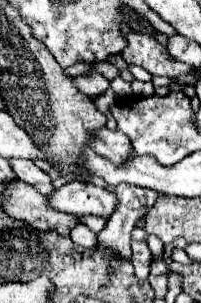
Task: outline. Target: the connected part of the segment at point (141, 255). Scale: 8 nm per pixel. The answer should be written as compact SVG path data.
M132 241L132 263L136 269L136 277L140 281L144 281L150 273L150 261L152 261L152 253L148 249L146 241Z

